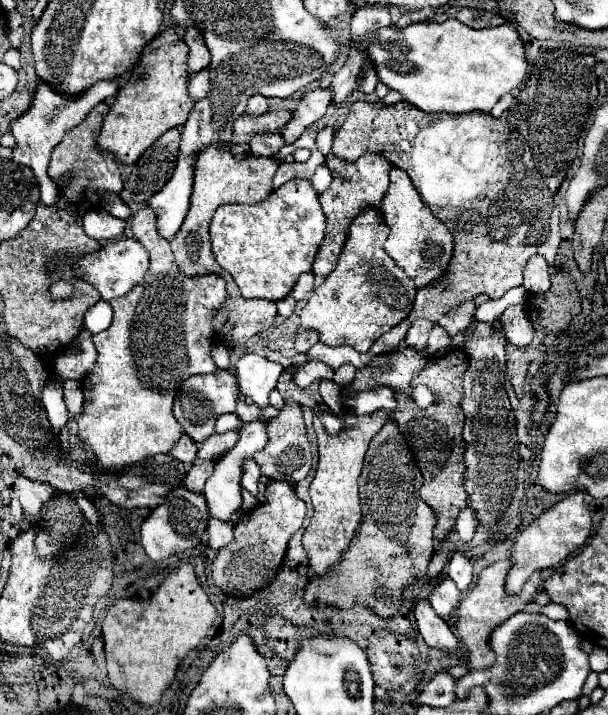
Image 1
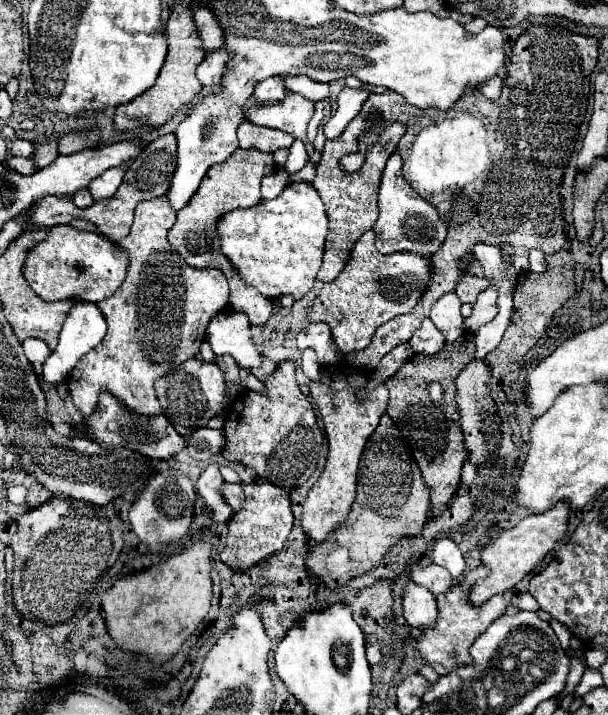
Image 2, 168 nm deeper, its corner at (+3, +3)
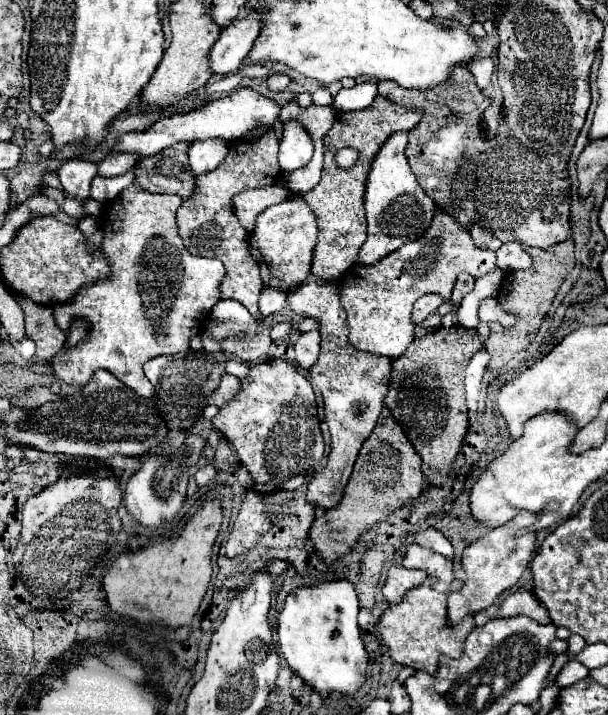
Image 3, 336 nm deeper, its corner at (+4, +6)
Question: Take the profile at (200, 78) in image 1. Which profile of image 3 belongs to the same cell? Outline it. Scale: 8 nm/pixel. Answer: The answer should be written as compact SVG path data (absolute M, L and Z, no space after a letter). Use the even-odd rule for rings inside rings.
M246 4L246 12L222 30L220 38L210 50L210 70L214 76L226 76L238 70L244 56L250 52L256 34L260 32L260 14Z

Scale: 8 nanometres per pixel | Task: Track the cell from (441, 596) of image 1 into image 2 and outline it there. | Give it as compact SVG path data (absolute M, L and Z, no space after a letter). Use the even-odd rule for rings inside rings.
M415 561L411 567L411 579L423 587L427 587L433 595L449 591L453 587L453 577L445 567L439 567L435 563L423 563Z

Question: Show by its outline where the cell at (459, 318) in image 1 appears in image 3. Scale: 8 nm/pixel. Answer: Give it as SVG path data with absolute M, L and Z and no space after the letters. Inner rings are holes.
M436 210L434 216L436 220L432 220L432 226L422 238L404 244L396 252L378 260L376 264L358 264L350 268L338 280L340 302L346 310L346 322L350 330L348 342L356 350L388 358L402 356L402 352L406 352L408 344L412 342L414 324L410 320L410 314L412 304L420 296L436 292L444 298L444 302L448 302L460 272L469 272L476 279L498 268L496 252L476 248L470 238L470 232L462 228L452 216L444 214L442 210Z

